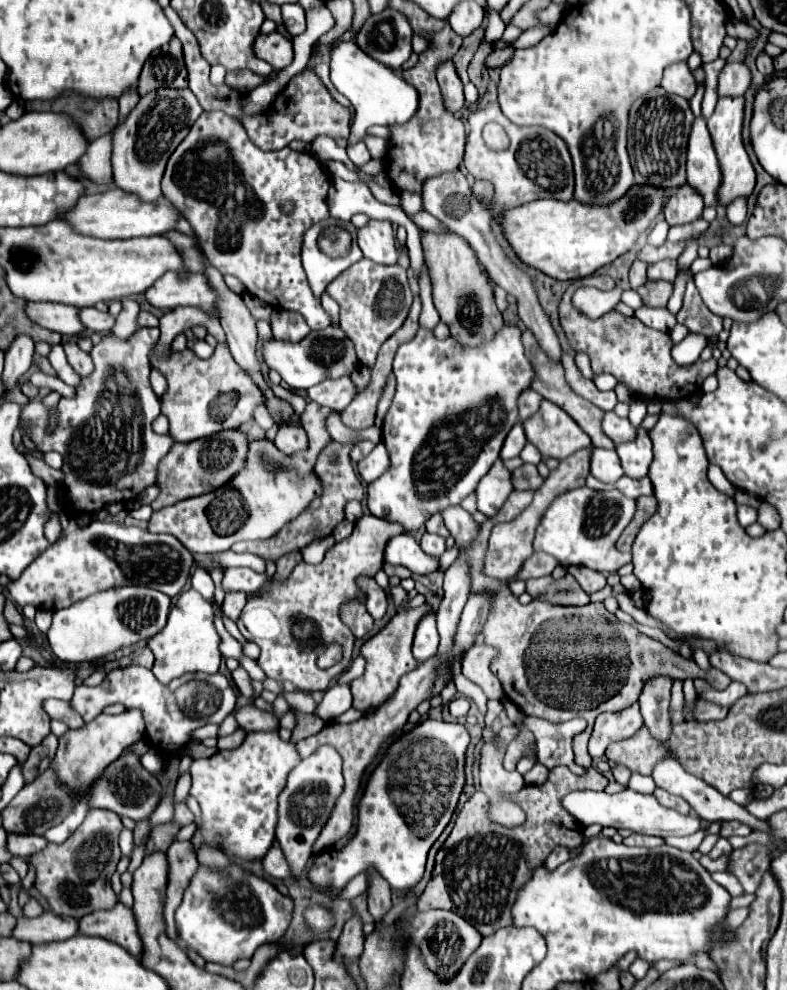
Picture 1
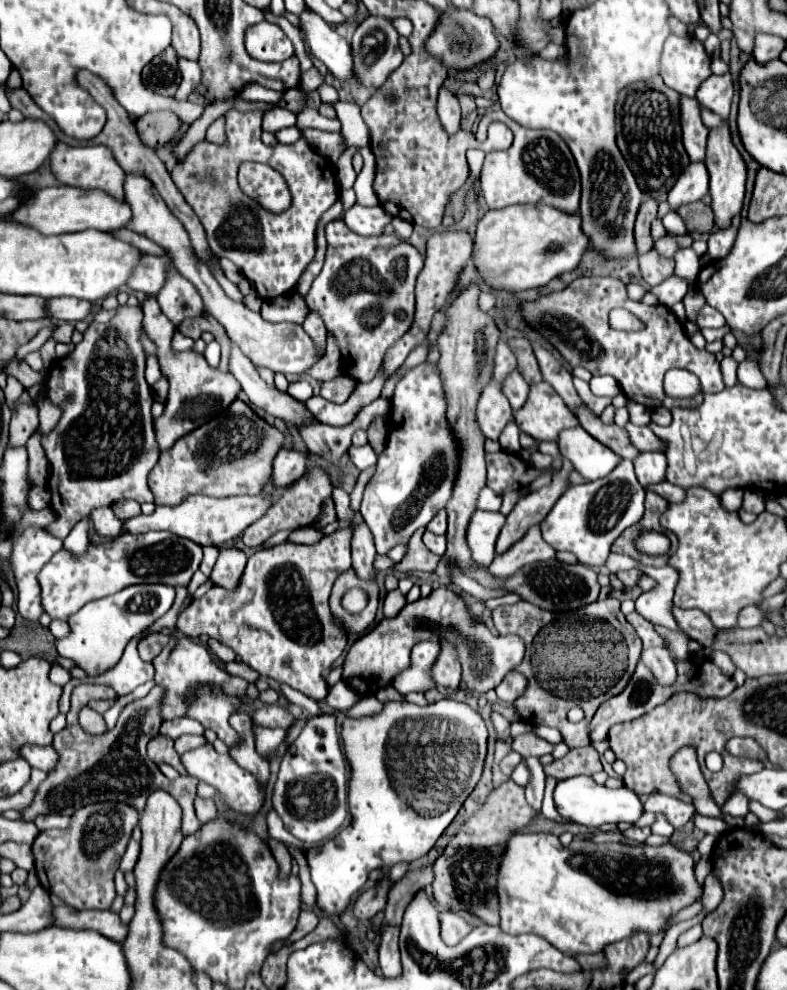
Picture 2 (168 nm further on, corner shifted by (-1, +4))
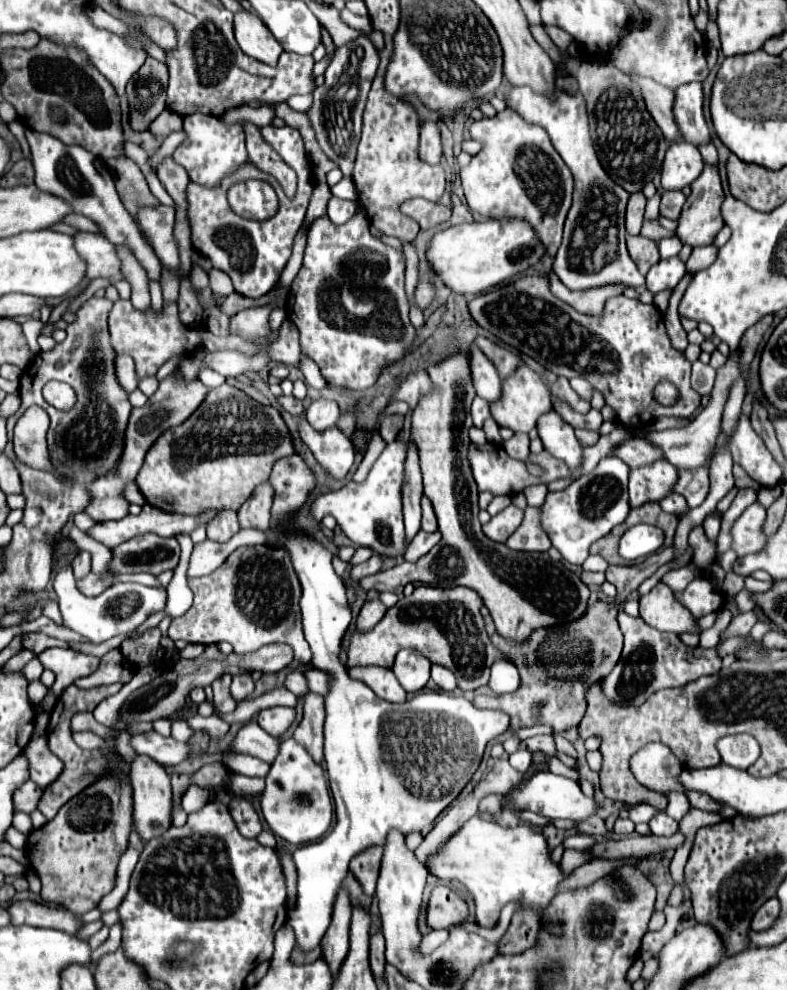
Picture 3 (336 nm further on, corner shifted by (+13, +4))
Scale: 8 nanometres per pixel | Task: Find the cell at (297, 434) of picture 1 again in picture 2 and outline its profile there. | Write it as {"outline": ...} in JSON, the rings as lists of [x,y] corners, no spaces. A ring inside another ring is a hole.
{"outline":[[[282,448],[274,460],[274,476],[272,476],[274,488],[282,490],[292,486],[298,478],[302,478],[306,466],[308,466],[308,454]]]}

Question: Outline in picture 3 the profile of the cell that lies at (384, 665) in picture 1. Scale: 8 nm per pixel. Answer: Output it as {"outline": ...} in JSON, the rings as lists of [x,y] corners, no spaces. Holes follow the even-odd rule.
{"outline":[[[420,584],[412,596],[398,600],[388,608],[386,616],[370,630],[354,630],[348,646],[346,666],[382,666],[392,668],[394,656],[402,648],[420,650],[432,664],[442,664],[452,670],[460,690],[476,690],[486,686],[490,678],[490,666],[496,660],[508,660],[484,630],[480,616],[482,600],[474,590],[456,586],[456,588],[438,588]]]}

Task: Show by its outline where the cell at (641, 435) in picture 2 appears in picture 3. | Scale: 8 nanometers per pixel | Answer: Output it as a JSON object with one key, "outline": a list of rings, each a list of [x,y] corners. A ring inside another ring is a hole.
{"outline":[[[736,354],[736,356],[730,356],[728,362],[718,370],[716,384],[712,390],[712,400],[698,416],[694,416],[690,426],[686,426],[682,430],[662,430],[662,432],[652,430],[644,438],[652,446],[658,446],[662,450],[664,460],[668,460],[672,466],[676,466],[676,468],[700,468],[706,462],[706,454],[710,454],[710,450],[712,450],[710,446],[714,446],[714,440],[718,436],[718,428],[722,422],[722,410],[724,410],[724,404],[728,398],[728,388],[738,376],[740,376],[740,362],[738,362],[738,354]]]}

